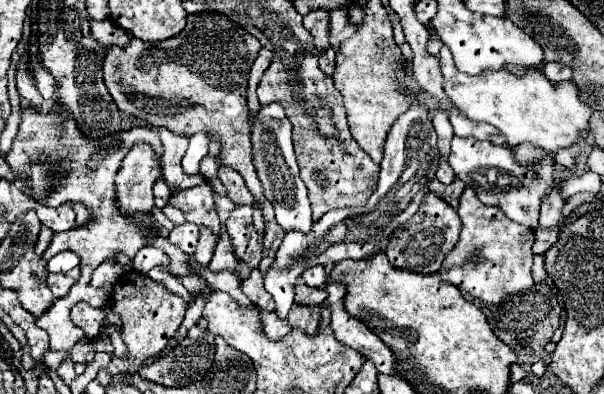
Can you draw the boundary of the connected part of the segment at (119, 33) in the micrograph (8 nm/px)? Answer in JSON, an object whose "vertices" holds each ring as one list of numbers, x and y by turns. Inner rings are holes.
{"vertices":[[102,20,102,22,92,22,90,24,90,32,92,36,106,48,110,44,118,44,124,46,132,40,132,36,128,32,124,32,122,28,114,26,110,20]]}

